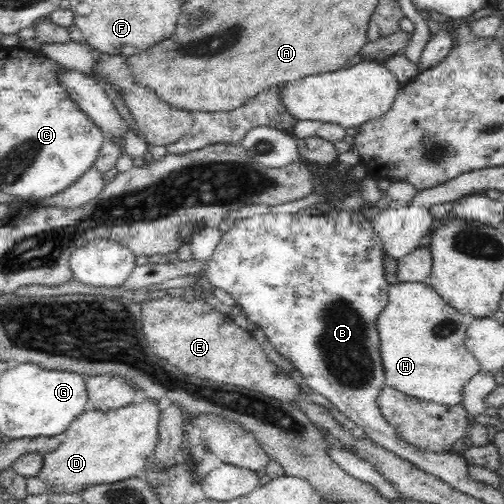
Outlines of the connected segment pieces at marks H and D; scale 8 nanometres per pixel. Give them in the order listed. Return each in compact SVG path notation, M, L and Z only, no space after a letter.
M398 282L389 286L389 303L377 320L380 332L385 386L399 390L408 396L444 406L460 405L464 385L478 372L478 361L465 347L466 331L473 320L456 310L425 282Z
M146 398L116 410L88 407L62 433L60 448L44 455L39 477L49 482L54 493L75 494L92 484L110 484L139 476L153 458L159 441L160 410L157 401Z

